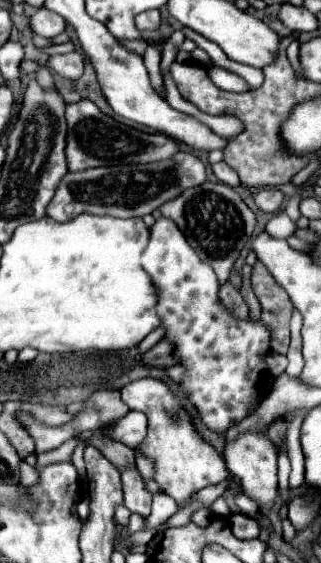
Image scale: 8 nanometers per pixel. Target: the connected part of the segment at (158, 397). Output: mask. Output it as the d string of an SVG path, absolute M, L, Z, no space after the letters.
M141 378L121 388L121 398L131 410L139 410L147 416L149 432L139 448L143 454L155 460L155 482L177 502L185 504L193 494L209 484L217 484L229 476L221 454L207 444L195 430L195 424L185 406L175 398L171 388L157 378Z

